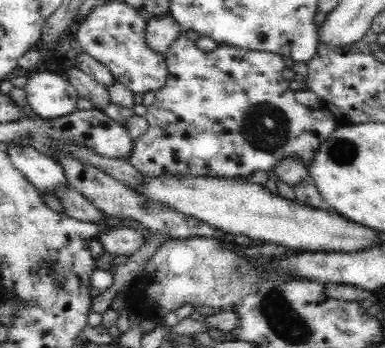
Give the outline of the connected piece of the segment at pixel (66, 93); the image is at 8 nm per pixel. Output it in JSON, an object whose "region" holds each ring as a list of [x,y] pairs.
{"region":[[[48,70],[32,72],[30,77],[27,77],[27,82],[23,89],[31,109],[38,114],[40,118],[46,118],[48,120],[72,113],[75,110],[74,105],[76,105],[76,99],[80,99],[74,86],[69,81]]]}

